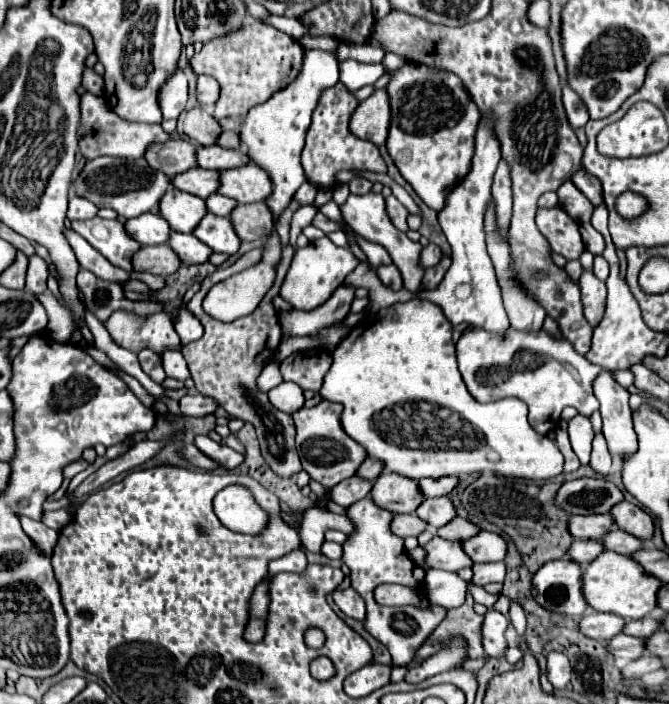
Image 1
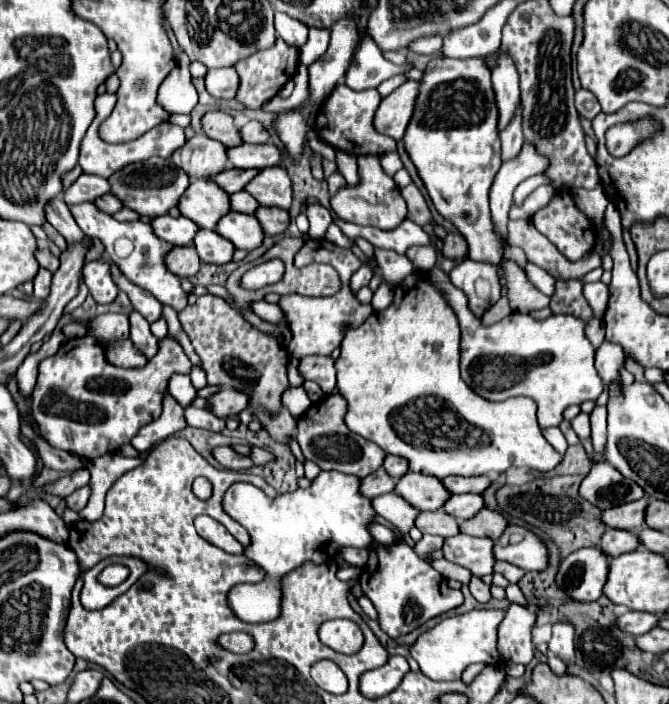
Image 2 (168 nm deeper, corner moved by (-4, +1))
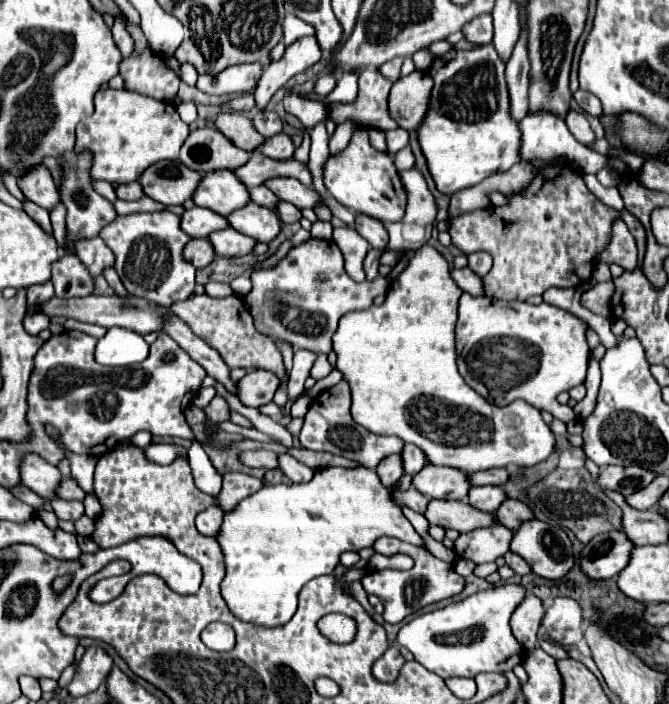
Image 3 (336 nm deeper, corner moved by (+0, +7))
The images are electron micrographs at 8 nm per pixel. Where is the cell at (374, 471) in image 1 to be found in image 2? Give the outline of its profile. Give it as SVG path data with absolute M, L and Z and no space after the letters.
M387 455L383 461L383 469L387 469L387 473L391 473L391 477L395 477L397 481L403 473L407 473L407 461L395 455Z

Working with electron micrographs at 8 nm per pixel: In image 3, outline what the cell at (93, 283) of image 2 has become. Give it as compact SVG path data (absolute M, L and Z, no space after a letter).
M91 237L91 239L77 239L75 241L75 251L81 263L91 271L91 275L101 275L105 267L113 265L113 253L105 247L103 239Z

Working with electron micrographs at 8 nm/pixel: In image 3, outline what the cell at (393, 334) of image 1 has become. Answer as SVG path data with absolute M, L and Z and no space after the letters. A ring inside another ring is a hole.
M425 243L411 255L411 263L399 279L391 283L383 305L347 313L339 321L339 329L333 335L333 351L337 353L337 369L351 385L351 415L375 435L395 435L405 443L421 447L433 465L447 465L475 473L493 467L533 465L517 461L545 461L555 451L555 435L543 421L539 409L531 407L527 401L513 401L505 407L497 407L473 391L459 375L455 326L461 293L463 291L451 279L447 261ZM515 435L525 439L519 449L509 445L509 439Z

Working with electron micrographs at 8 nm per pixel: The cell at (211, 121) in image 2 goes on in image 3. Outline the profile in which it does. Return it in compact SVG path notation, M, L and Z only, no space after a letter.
M223 113L215 119L215 123L217 123L217 129L227 139L231 139L235 145L245 149L247 153L253 153L265 141L265 137L259 135L259 131L255 131L251 119L241 113Z

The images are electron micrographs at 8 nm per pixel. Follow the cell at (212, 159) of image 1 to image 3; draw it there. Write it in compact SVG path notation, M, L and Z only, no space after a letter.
M279 133L279 135L265 139L263 147L259 147L257 151L261 151L263 155L267 155L271 159L291 159L295 153L295 145L293 145L289 135Z

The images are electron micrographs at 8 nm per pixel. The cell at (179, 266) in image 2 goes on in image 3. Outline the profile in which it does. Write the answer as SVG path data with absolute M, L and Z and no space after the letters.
M191 239L183 251L185 259L191 261L197 269L213 263L215 259L215 249L211 247L209 239Z

